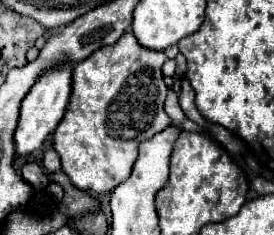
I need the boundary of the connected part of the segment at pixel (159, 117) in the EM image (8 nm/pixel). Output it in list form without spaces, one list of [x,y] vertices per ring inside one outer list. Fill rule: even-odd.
[[[132,32],[124,34],[116,46],[106,46],[104,50],[96,50],[92,58],[78,62],[74,66],[74,78],[72,78],[72,96],[68,110],[62,118],[62,122],[54,130],[54,150],[60,156],[62,172],[70,178],[70,182],[84,192],[104,194],[114,190],[120,182],[128,178],[132,172],[132,164],[136,162],[138,144],[142,138],[152,138],[154,134],[162,132],[168,126],[177,126],[183,131],[199,132],[210,138],[221,148],[224,147],[212,136],[208,135],[198,124],[187,119],[175,124],[164,112],[164,100],[166,100],[166,84],[162,80],[162,64],[166,62],[164,52],[152,52],[144,50]]]

